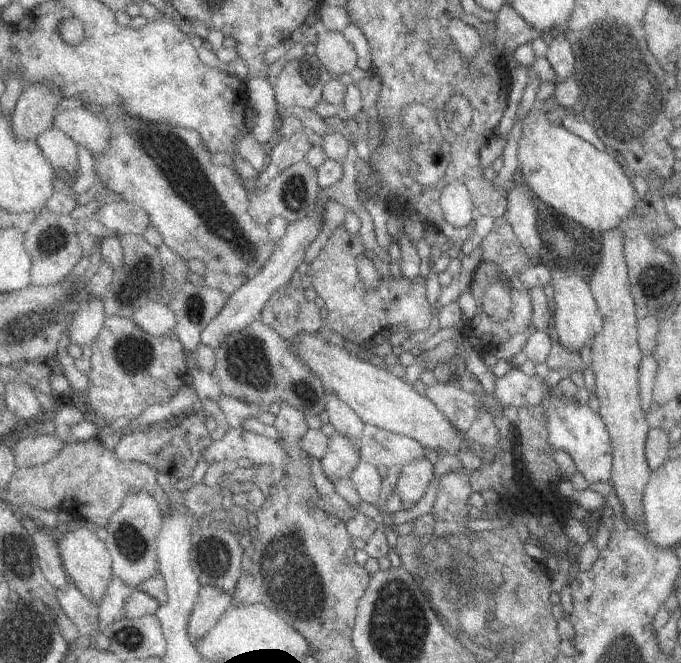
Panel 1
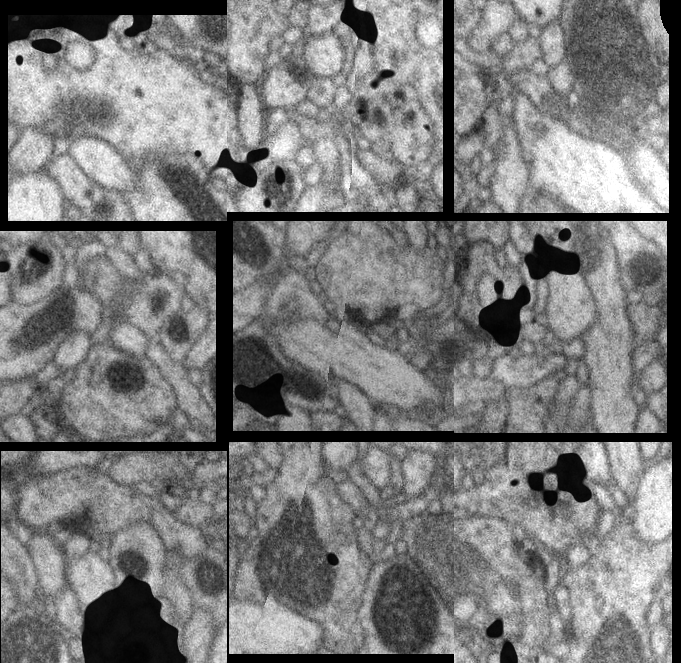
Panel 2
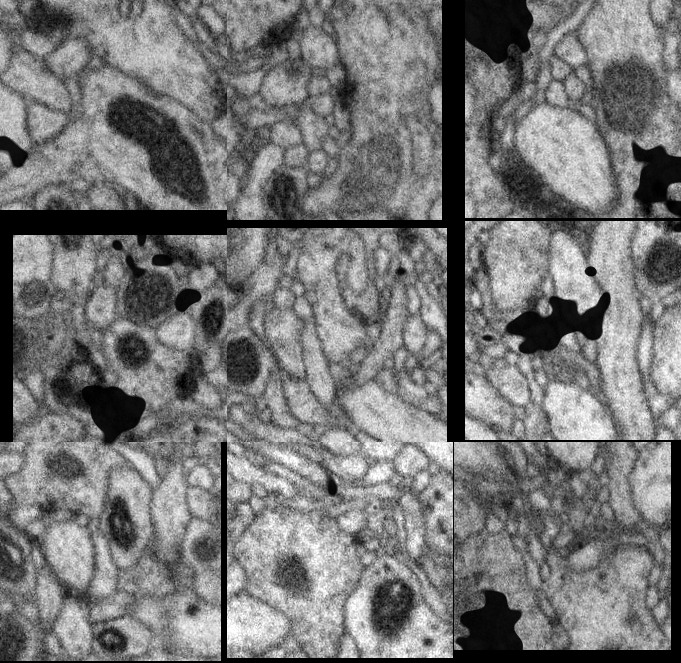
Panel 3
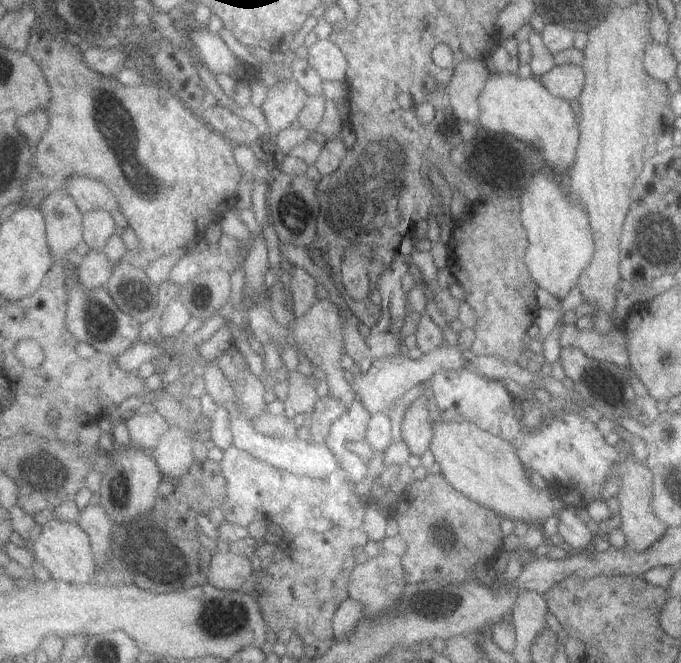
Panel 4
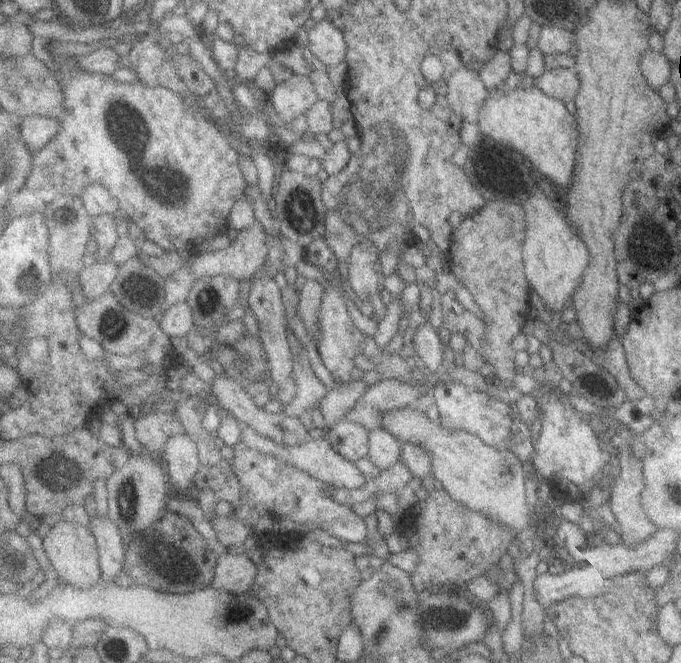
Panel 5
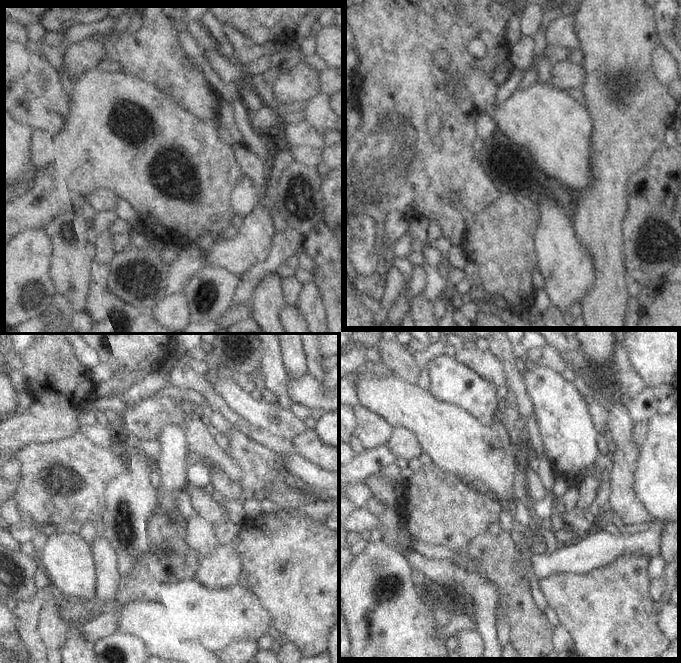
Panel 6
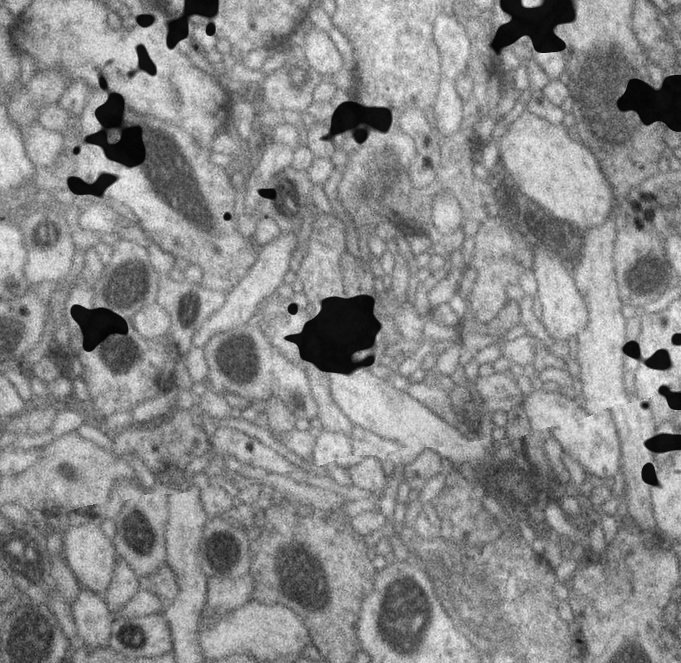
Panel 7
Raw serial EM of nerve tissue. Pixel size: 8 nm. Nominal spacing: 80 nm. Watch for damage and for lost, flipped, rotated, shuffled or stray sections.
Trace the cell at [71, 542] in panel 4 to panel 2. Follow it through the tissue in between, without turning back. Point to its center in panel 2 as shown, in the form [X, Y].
[93, 578]

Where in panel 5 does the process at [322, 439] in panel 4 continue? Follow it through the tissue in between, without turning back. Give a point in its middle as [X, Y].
[340, 401]

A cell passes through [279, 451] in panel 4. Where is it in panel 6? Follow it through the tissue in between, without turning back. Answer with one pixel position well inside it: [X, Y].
[309, 446]

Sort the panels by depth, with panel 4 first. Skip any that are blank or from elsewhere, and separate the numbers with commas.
4, 5, 6, 3, 7, 1, 2

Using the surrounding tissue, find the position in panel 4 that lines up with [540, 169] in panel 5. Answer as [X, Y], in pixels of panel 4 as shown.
[546, 167]

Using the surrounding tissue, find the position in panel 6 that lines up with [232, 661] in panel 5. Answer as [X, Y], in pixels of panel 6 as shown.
[220, 646]

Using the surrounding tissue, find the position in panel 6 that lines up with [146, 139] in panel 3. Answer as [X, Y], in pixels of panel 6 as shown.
[150, 148]

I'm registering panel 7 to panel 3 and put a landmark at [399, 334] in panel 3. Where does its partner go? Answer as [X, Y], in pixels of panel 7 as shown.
[396, 330]

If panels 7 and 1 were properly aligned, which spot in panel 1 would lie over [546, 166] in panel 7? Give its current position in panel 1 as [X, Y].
[556, 163]

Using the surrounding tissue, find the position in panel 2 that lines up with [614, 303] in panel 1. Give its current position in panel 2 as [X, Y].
[602, 286]

